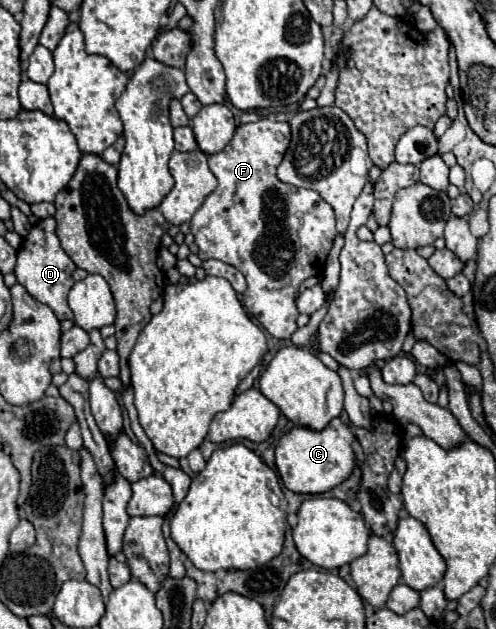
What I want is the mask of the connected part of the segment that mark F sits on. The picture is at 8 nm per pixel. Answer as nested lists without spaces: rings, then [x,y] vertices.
[[[266,116],[254,124],[240,124],[232,142],[222,152],[208,156],[210,170],[218,178],[218,188],[204,200],[202,208],[190,220],[194,240],[200,248],[198,256],[202,260],[222,260],[244,274],[248,284],[242,296],[246,310],[278,340],[290,340],[296,332],[298,286],[306,278],[324,272],[324,262],[336,238],[332,206],[324,202],[316,190],[296,188],[278,180],[276,168],[282,162],[288,144],[288,122],[276,122],[273,117]]]

